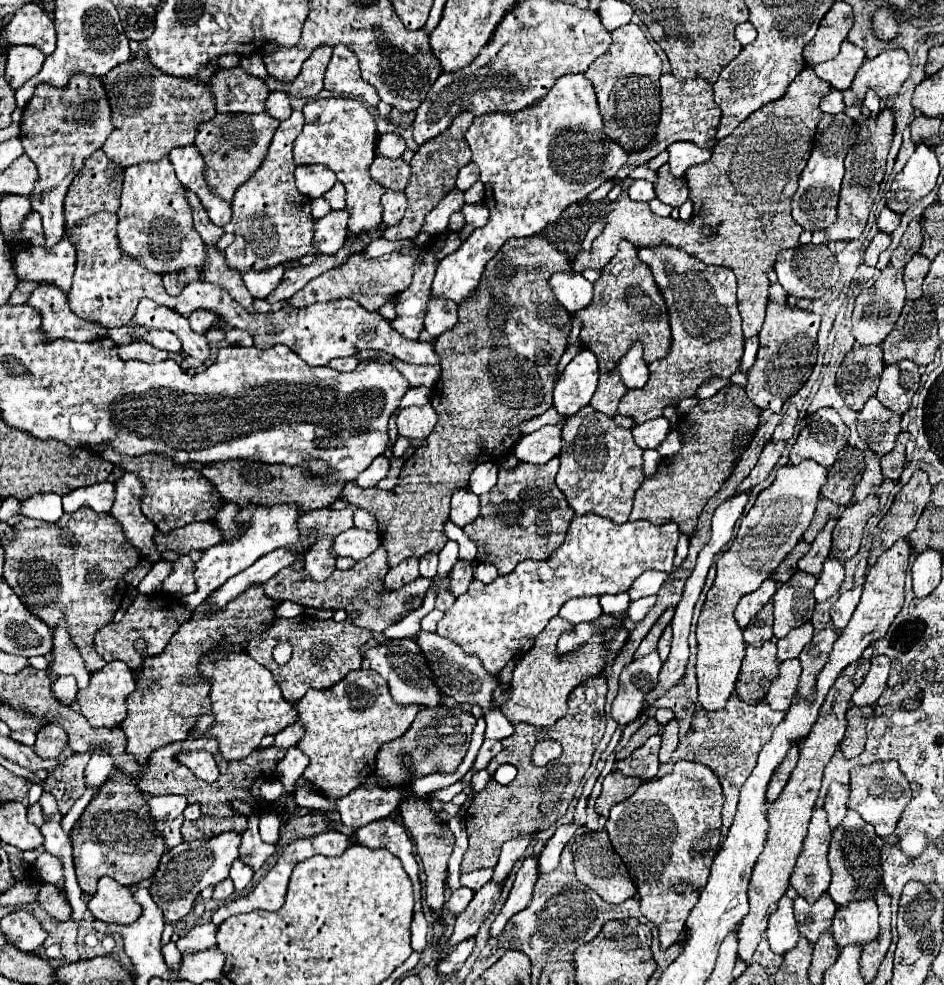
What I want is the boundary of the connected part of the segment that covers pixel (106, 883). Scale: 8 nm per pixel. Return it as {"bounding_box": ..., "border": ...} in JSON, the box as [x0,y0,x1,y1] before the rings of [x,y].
{"bounding_box":[88,877,140,925],"border":[[[102,877],[98,881],[98,891],[92,895],[88,909],[96,919],[106,923],[130,925],[140,917],[140,905],[134,893],[112,877]]]}

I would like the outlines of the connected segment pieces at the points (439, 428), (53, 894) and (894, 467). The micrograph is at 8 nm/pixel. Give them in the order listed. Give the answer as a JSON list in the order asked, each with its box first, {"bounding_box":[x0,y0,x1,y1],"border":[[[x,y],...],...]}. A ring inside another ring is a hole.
[{"bounding_box":[340,237,572,567],"border":[[[524,237],[524,239],[510,239],[500,251],[498,255],[488,263],[486,267],[486,275],[482,277],[482,283],[476,291],[476,295],[472,295],[472,299],[466,299],[460,309],[458,309],[458,325],[450,331],[446,331],[444,335],[440,335],[440,339],[434,343],[434,351],[436,355],[440,355],[440,367],[442,367],[442,375],[438,379],[438,383],[432,387],[432,407],[434,411],[438,413],[438,423],[432,431],[432,435],[426,439],[426,445],[422,449],[416,449],[416,453],[404,463],[402,471],[400,471],[400,477],[398,477],[398,483],[392,491],[388,493],[382,493],[378,487],[372,487],[372,489],[362,489],[358,487],[354,481],[352,483],[346,483],[344,489],[340,491],[340,499],[344,499],[346,503],[356,503],[358,507],[366,509],[370,515],[374,515],[374,519],[378,521],[378,529],[380,529],[380,535],[382,535],[382,545],[384,549],[388,551],[388,563],[390,567],[396,567],[398,563],[402,563],[404,559],[408,557],[422,557],[426,553],[440,553],[448,541],[448,537],[444,535],[444,523],[448,521],[448,511],[450,511],[450,497],[454,491],[458,489],[468,489],[468,481],[470,481],[470,473],[476,469],[476,465],[480,463],[486,463],[486,461],[498,461],[506,455],[512,453],[512,449],[516,447],[516,443],[522,439],[520,435],[520,423],[524,419],[532,419],[536,415],[542,415],[544,411],[548,411],[552,407],[552,391],[554,391],[554,385],[556,385],[556,375],[558,375],[558,363],[560,363],[560,357],[562,353],[566,351],[568,347],[568,335],[572,331],[572,315],[558,303],[558,299],[552,295],[552,289],[548,287],[548,279],[554,275],[554,273],[560,273],[560,271],[572,271],[572,263],[566,259],[564,253],[556,251],[554,245],[550,245],[546,239],[542,237]]]},{"bounding_box":[38,885,72,921],"border":[[[42,885],[40,895],[38,895],[38,903],[42,905],[44,911],[48,911],[50,917],[58,919],[58,921],[66,921],[72,917],[72,907],[66,901],[64,891],[56,891],[56,887],[52,885]]]},{"bounding_box":[880,431,910,481],"border":[[[902,431],[902,433],[898,435],[898,439],[896,439],[896,447],[894,447],[888,455],[884,455],[884,457],[880,459],[884,477],[888,477],[888,479],[892,479],[892,481],[898,481],[898,479],[900,479],[900,473],[902,473],[902,469],[904,469],[908,437],[910,437],[910,433],[908,433],[908,431]]]}]

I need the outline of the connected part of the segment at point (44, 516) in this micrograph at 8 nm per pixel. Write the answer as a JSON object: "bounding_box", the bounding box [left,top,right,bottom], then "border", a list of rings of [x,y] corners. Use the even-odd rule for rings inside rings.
{"bounding_box":[18,493,62,521],"border":[[[56,493],[32,495],[32,499],[20,501],[18,515],[42,521],[56,521],[62,517],[62,497]]]}

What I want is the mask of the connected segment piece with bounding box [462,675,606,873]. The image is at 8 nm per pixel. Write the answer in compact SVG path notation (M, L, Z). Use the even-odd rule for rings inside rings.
M596 675L586 683L578 685L568 697L568 711L558 719L556 725L536 731L536 727L528 723L518 723L512 737L504 739L504 749L488 763L486 771L490 773L490 781L486 789L474 795L472 805L466 811L466 829L470 837L470 847L462 859L462 873L470 873L474 869L494 867L500 857L500 847L504 841L516 835L532 835L536 831L548 829L556 823L568 809L578 783L590 767L592 753L598 741L604 735L606 719L604 719L604 701L606 701L606 679L604 675ZM538 739L556 739L562 745L562 757L552 763L552 767L538 767L532 763L530 753ZM502 763L512 763L518 769L516 779L510 785L500 785L494 781L494 773Z

